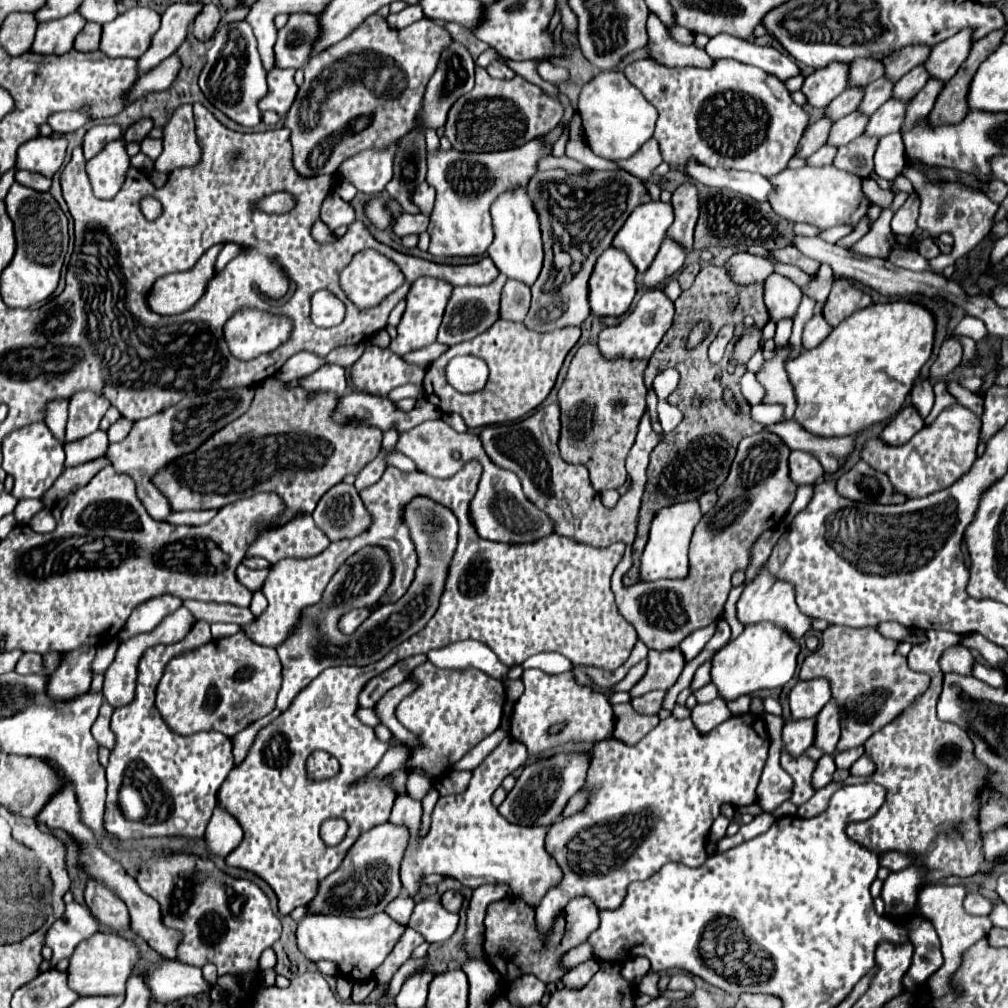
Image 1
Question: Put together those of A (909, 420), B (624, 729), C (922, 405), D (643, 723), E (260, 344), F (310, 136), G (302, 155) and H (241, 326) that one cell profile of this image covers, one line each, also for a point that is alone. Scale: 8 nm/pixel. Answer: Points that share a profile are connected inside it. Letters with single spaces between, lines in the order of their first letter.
A
B D
C
E H
F G

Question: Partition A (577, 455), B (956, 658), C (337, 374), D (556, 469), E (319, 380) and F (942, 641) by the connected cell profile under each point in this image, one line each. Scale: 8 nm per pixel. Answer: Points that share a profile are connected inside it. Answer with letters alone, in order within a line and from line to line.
A
B
C E
D
F

